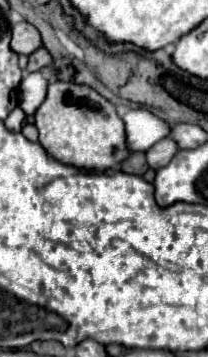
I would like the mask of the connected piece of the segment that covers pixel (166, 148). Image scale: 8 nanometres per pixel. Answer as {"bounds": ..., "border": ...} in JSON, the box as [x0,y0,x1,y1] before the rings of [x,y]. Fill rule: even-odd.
{"bounds":[147,137,179,169],"border":[[[165,137],[165,139],[161,139],[159,143],[155,143],[149,151],[147,151],[147,163],[149,163],[149,167],[153,167],[153,169],[161,169],[161,167],[165,167],[171,159],[173,159],[173,155],[179,151],[179,147],[177,147],[177,143],[171,139],[171,137]]]}

